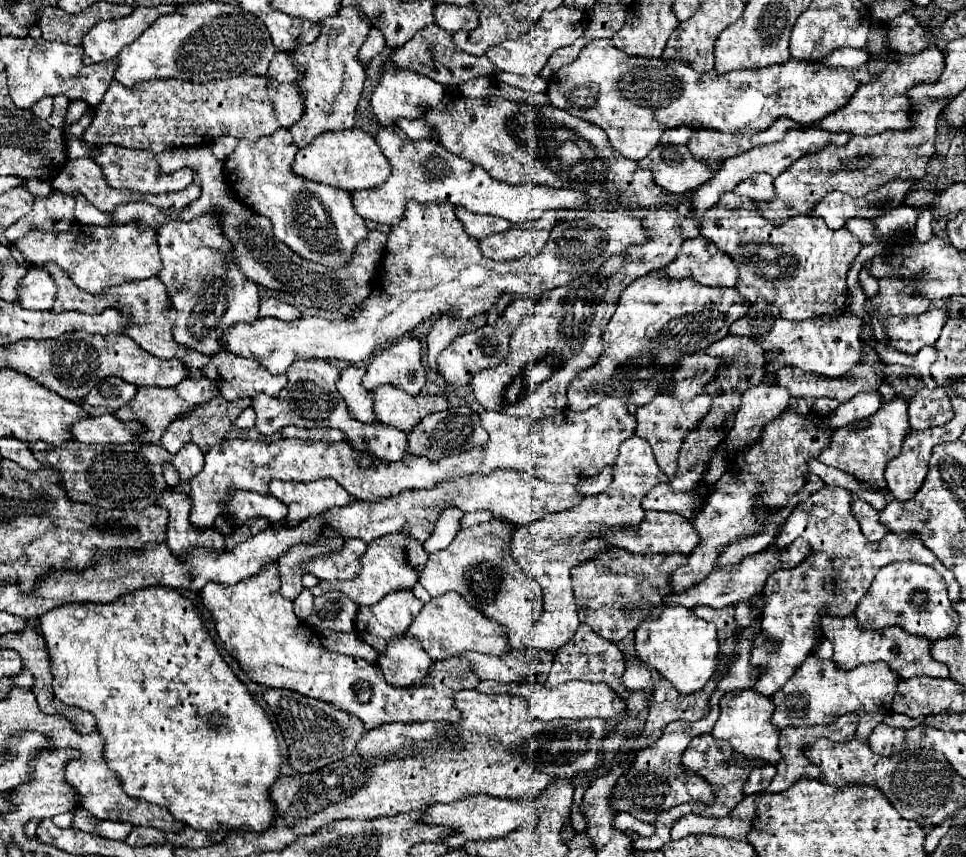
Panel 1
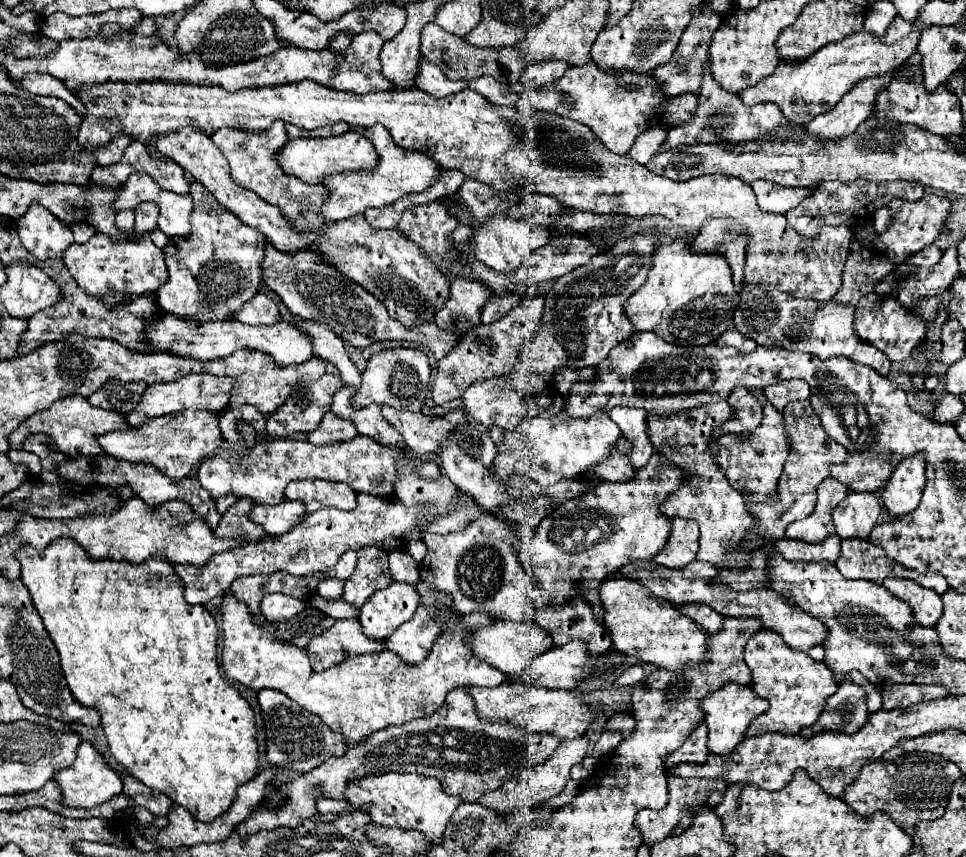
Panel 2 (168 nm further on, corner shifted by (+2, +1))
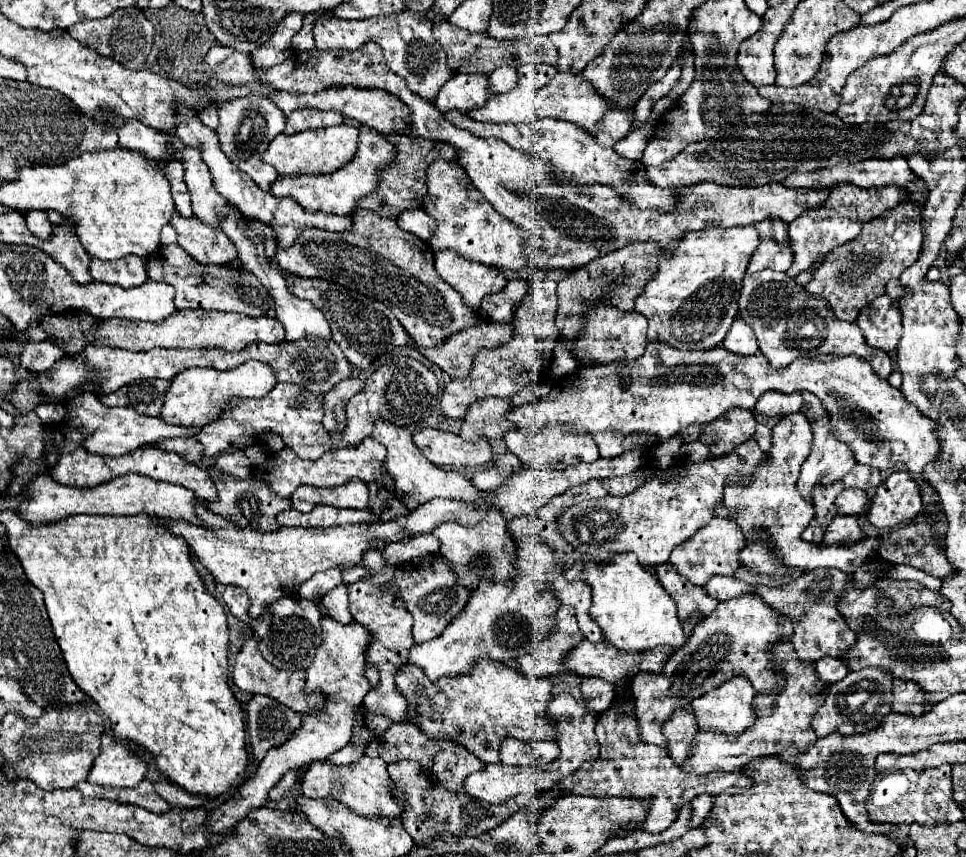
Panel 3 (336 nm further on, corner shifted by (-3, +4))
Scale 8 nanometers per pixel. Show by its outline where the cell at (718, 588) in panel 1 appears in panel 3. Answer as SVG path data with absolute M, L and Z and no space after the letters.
M837 515L835 521L827 527L823 545L853 545L855 541L863 541L867 539L865 531L861 529L857 517L845 517L845 515Z

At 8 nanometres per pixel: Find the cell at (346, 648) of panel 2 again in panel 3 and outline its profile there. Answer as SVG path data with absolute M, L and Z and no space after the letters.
M329 617L321 619L321 647L315 653L307 669L307 691L325 693L325 709L321 715L301 715L301 729L281 747L269 749L269 753L259 763L253 777L249 777L233 797L221 803L217 809L209 811L209 821L205 821L205 829L211 833L231 831L237 821L245 819L249 811L259 809L267 801L269 789L281 779L281 775L293 767L305 767L313 761L321 761L327 755L345 747L351 739L353 727L357 723L357 711L361 709L363 697L369 691L369 681L365 681L365 651L367 645L373 643L373 635L367 633L363 625L351 621L347 625L337 623Z

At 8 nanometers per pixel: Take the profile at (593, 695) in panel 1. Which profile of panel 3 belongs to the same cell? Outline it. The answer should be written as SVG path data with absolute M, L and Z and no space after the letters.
M479 661L469 675L443 677L437 683L431 683L419 667L405 665L397 673L395 685L405 695L409 709L421 713L421 719L413 719L413 723L421 731L425 731L429 737L435 737L435 739L443 737L443 739L461 741L471 753L475 753L485 763L499 763L497 749L499 749L501 739L505 739L505 737L515 737L515 739L525 739L525 741L535 741L535 739L553 741L555 733L557 733L557 725L553 725L553 721L549 721L549 715L547 715L547 703L549 703L549 697L553 697L551 681L527 677L525 673L509 669L503 663Z

